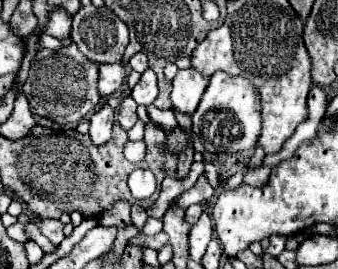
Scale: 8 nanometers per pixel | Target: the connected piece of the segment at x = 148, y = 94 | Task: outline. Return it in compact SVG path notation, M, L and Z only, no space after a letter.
M148 68L140 82L132 88L132 98L136 104L142 104L142 106L150 106L154 100L156 100L156 94L158 94L158 82L156 82L156 74Z

